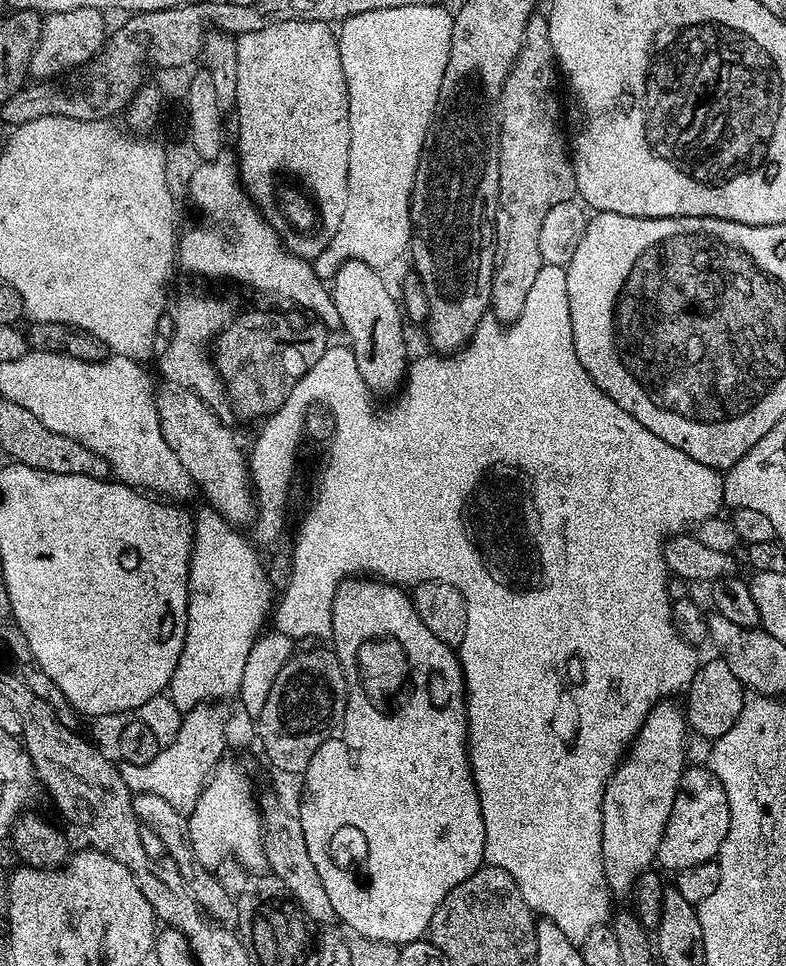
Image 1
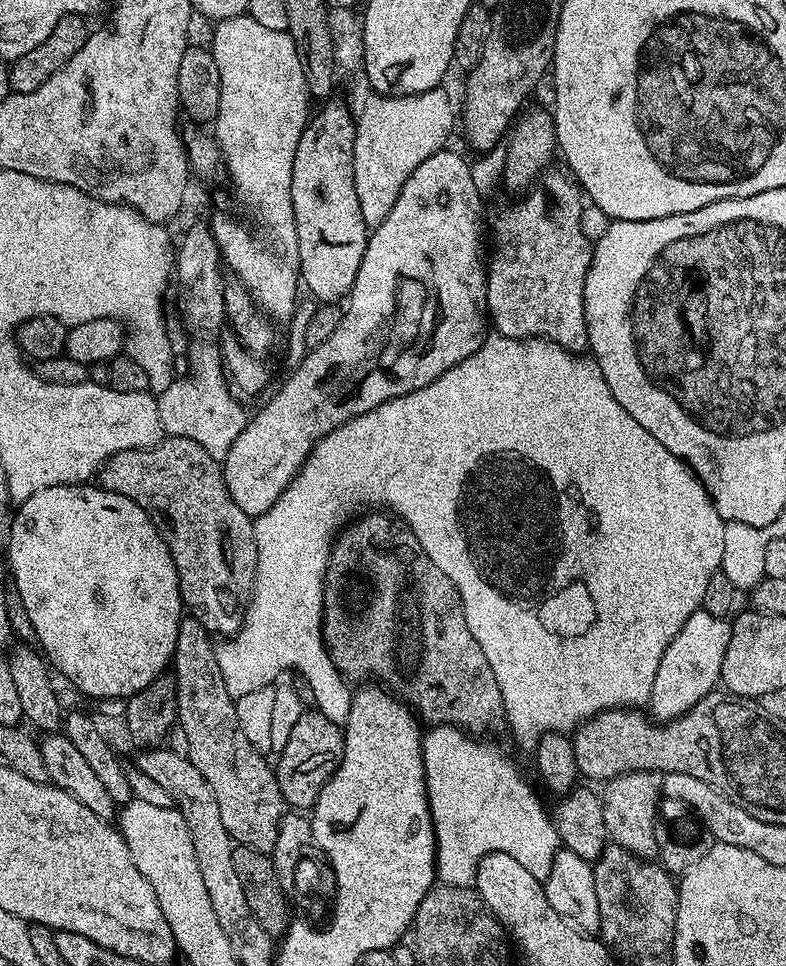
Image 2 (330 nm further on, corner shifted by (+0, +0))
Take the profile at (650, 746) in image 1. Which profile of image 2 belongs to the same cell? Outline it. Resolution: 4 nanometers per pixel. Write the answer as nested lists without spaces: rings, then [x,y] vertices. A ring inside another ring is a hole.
[[[701,610],[686,618],[682,630],[678,630],[670,646],[666,646],[666,654],[662,654],[662,662],[658,662],[658,674],[654,674],[654,690],[647,702],[653,721],[678,718],[713,692],[720,684],[722,658],[726,658],[731,633],[729,621],[709,612]]]

